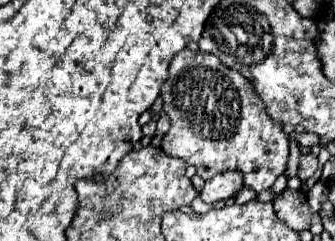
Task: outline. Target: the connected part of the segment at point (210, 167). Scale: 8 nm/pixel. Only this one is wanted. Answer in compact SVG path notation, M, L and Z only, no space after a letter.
M188 48L178 52L170 64L170 76L162 86L162 98L164 112L170 116L170 130L162 140L162 150L166 150L170 156L186 160L188 164L194 164L204 180L234 170L242 174L242 184L246 188L262 192L268 190L280 174L284 174L288 162L288 136L282 130L282 122L270 118L264 102L258 98L248 78L224 66L218 56L190 52Z

